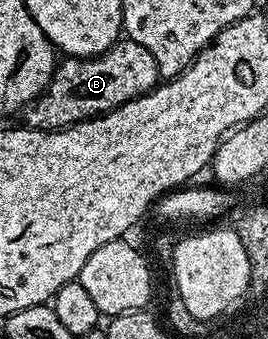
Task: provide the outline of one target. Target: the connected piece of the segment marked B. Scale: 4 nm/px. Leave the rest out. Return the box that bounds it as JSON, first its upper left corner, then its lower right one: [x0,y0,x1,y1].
[21,37,160,130]

